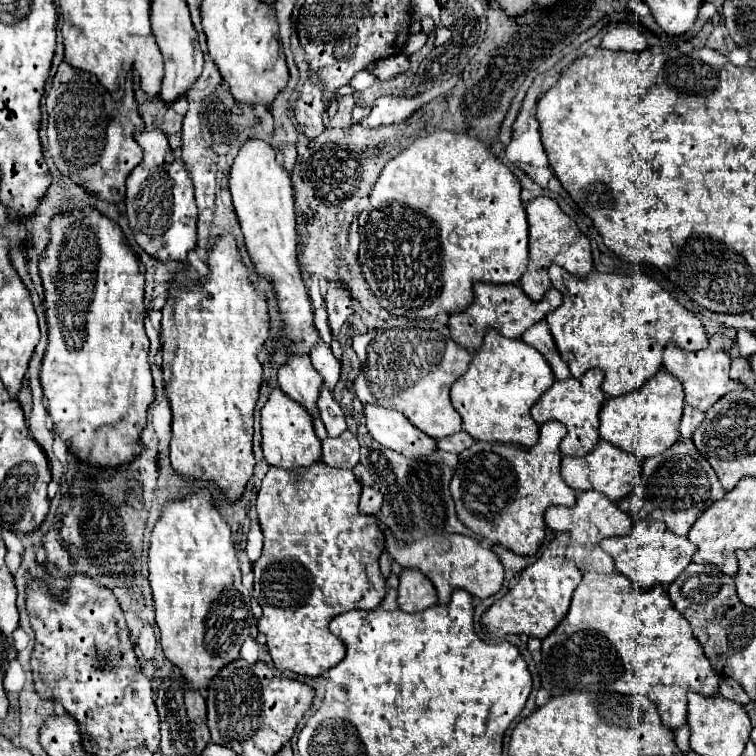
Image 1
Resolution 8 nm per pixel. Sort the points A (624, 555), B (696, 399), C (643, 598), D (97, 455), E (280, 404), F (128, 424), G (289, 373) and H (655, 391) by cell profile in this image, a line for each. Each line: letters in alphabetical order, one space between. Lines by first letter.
A
B
C
D F
E
G
H

